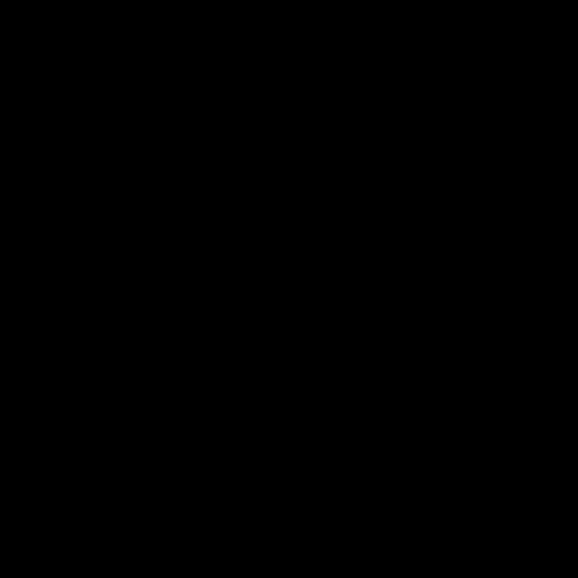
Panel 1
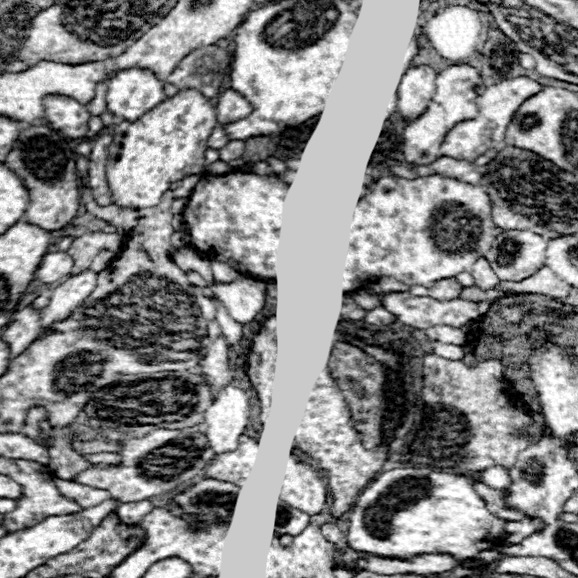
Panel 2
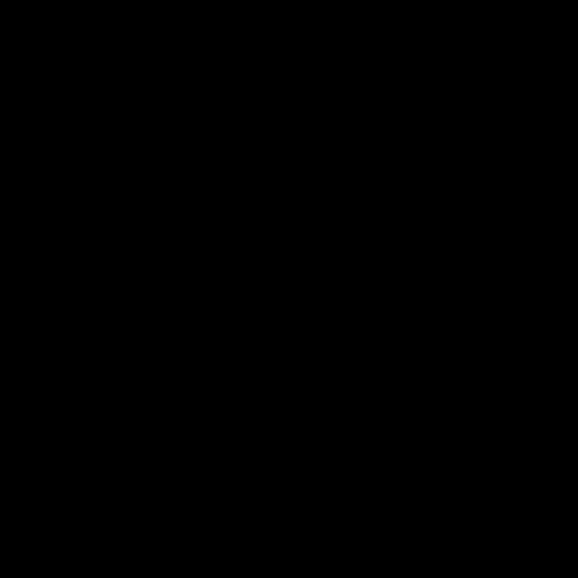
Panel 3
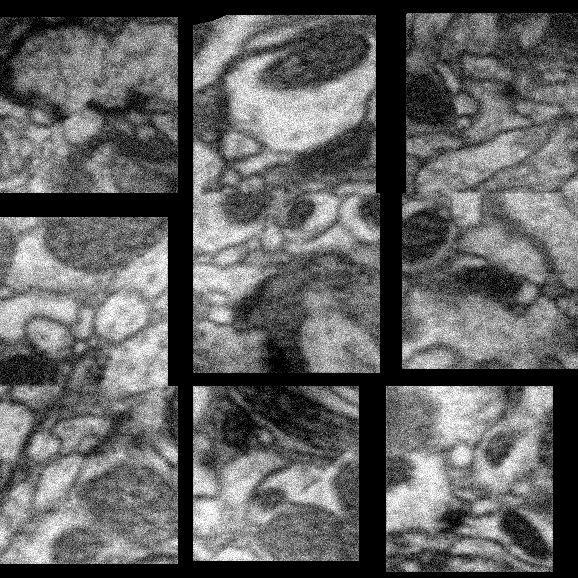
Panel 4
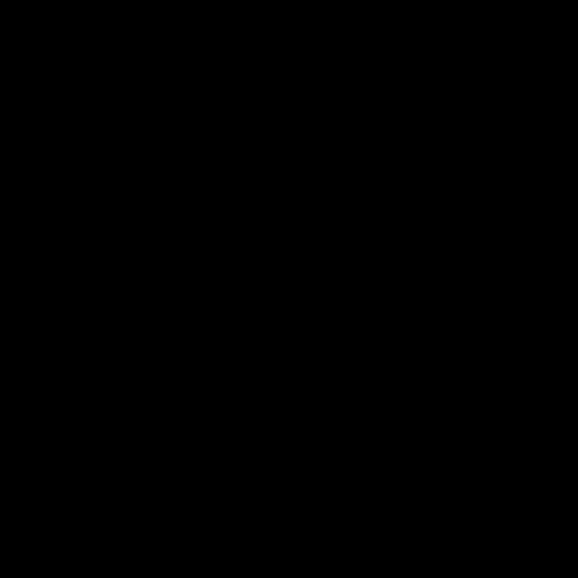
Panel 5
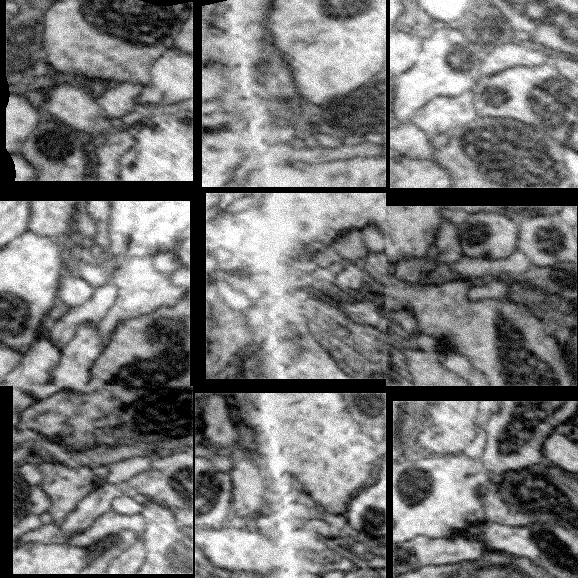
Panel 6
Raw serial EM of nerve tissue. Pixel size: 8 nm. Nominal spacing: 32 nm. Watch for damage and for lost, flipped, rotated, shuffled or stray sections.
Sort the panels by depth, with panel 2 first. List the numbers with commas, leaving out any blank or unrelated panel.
2, 4, 6

